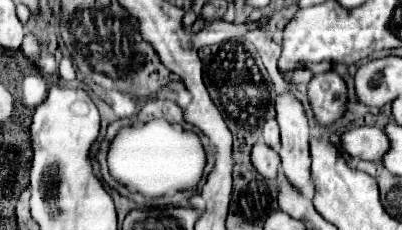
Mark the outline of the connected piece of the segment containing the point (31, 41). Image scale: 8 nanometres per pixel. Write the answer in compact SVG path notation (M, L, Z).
M33 33L25 36L23 45L21 45L21 51L23 51L25 55L33 55L33 53L41 51L37 37Z

